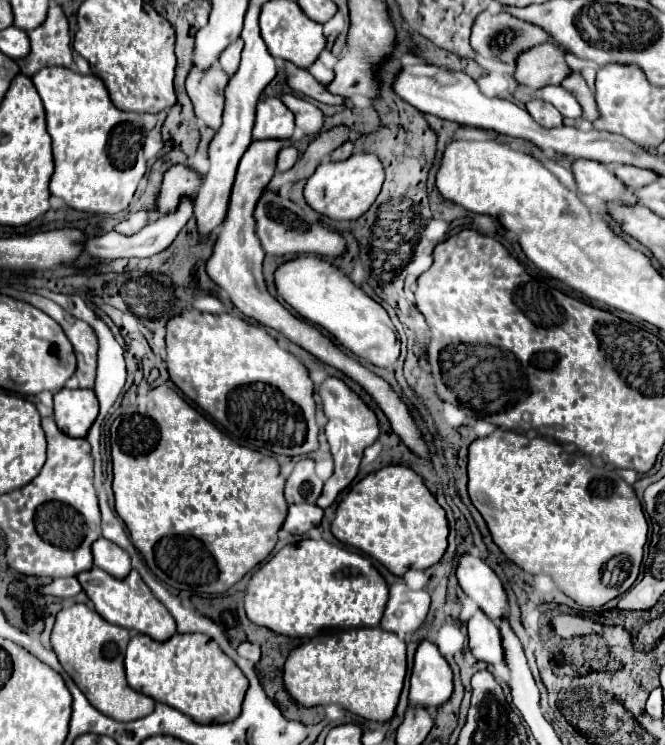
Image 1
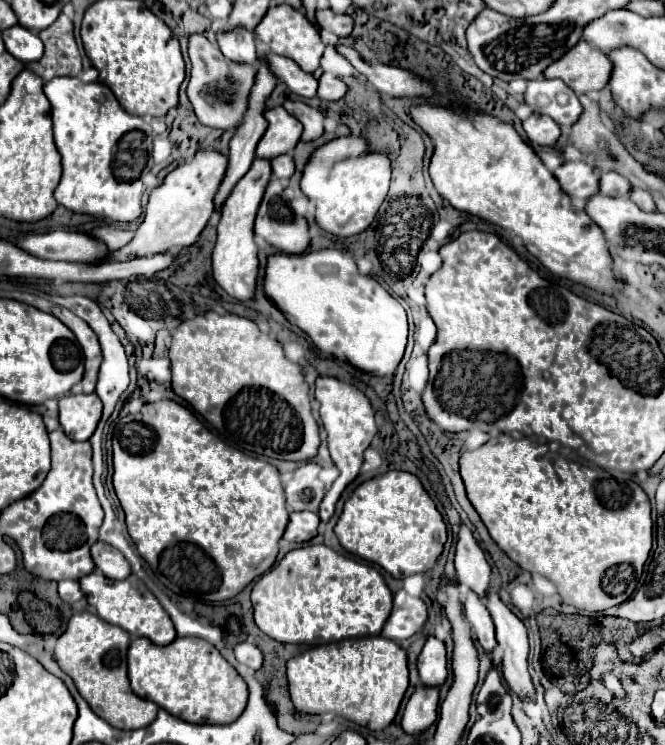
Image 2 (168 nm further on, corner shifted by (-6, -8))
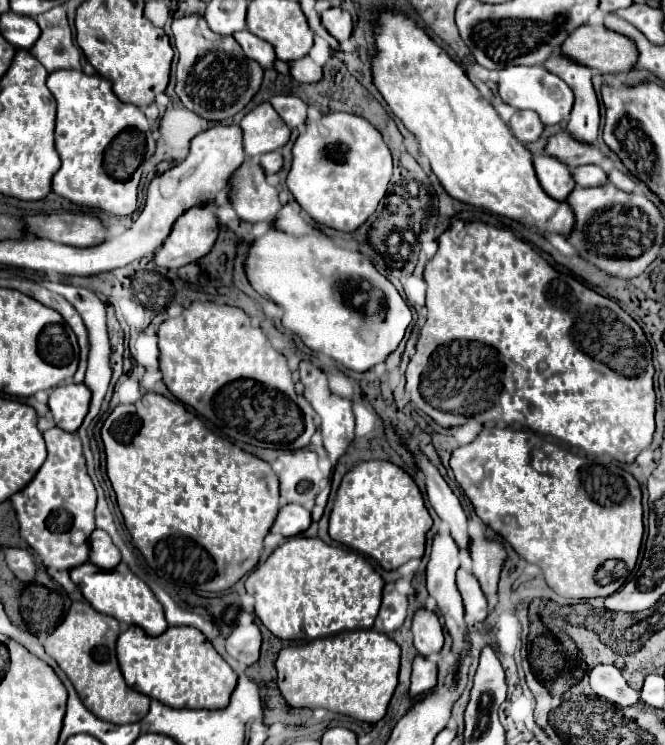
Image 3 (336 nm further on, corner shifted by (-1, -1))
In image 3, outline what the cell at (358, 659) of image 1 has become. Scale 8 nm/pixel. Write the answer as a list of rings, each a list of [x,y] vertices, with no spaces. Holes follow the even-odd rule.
[[[375,629],[343,631],[339,635],[331,635],[325,639],[315,639],[303,645],[291,645],[281,649],[277,657],[277,673],[279,673],[279,691],[291,707],[325,707],[333,713],[341,713],[359,721],[377,723],[385,717],[389,699],[397,687],[397,673],[399,673],[399,645],[379,633]]]

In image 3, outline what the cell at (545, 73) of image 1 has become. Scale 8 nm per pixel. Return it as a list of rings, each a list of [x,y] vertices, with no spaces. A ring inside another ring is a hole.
[[[583,25],[581,29],[573,31],[567,37],[565,45],[561,45],[561,53],[579,65],[597,69],[601,75],[627,73],[633,67],[633,63],[637,61],[635,45],[627,37],[621,37],[619,33],[613,33],[613,31],[605,29],[603,25]]]

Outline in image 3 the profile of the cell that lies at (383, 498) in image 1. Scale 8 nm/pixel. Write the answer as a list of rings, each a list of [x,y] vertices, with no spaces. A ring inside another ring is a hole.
[[[365,461],[365,463],[359,463],[355,469],[351,469],[339,485],[337,499],[333,503],[331,517],[329,517],[329,535],[331,535],[331,539],[335,539],[347,547],[351,547],[359,553],[367,553],[369,557],[377,559],[383,569],[393,571],[411,559],[423,557],[425,535],[431,529],[431,525],[433,525],[433,519],[423,503],[423,495],[405,469],[401,469],[389,461]]]

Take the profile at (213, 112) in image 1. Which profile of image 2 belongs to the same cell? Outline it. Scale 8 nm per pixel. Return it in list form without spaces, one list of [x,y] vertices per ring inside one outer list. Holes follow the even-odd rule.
[[[192,34],[188,38],[188,56],[192,62],[188,98],[194,114],[204,126],[234,130],[242,122],[248,108],[250,88],[254,86],[258,64],[232,64],[232,60],[226,60],[226,56],[218,52],[218,44],[210,42],[204,34]]]

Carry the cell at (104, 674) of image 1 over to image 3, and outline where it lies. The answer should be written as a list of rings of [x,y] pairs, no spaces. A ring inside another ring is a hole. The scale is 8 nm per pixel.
[[[75,601],[65,613],[61,625],[45,639],[45,651],[65,671],[87,709],[109,723],[131,723],[145,717],[151,699],[143,693],[135,693],[123,681],[115,657],[115,641],[119,633],[119,623],[113,617],[95,611],[87,601]]]

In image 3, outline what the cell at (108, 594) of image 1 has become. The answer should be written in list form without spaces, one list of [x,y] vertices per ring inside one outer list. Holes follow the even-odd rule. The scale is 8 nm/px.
[[[83,563],[71,569],[71,579],[81,589],[83,597],[93,605],[95,611],[115,617],[119,623],[137,625],[147,635],[153,635],[153,637],[161,635],[169,627],[163,615],[163,607],[155,599],[153,591],[135,573],[131,573],[131,569],[125,563],[119,563],[113,571],[101,571],[101,569],[95,569],[93,563]]]

